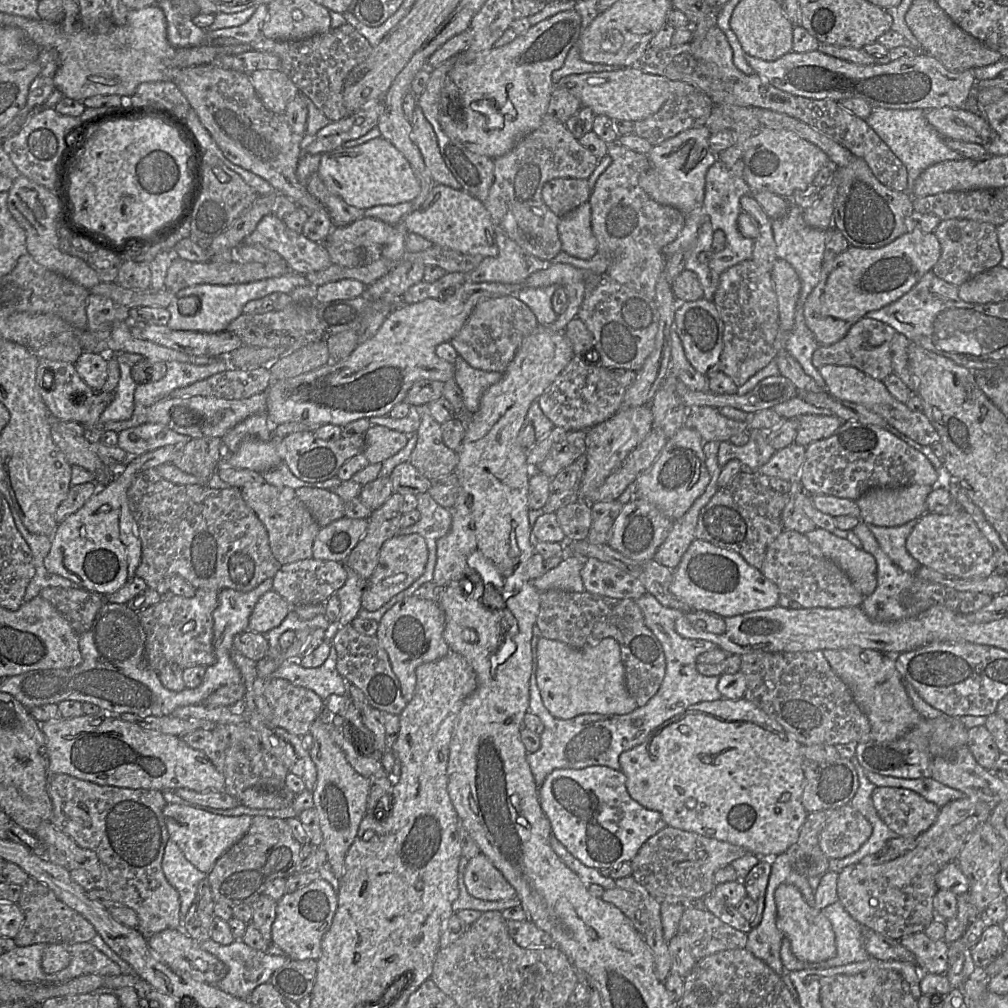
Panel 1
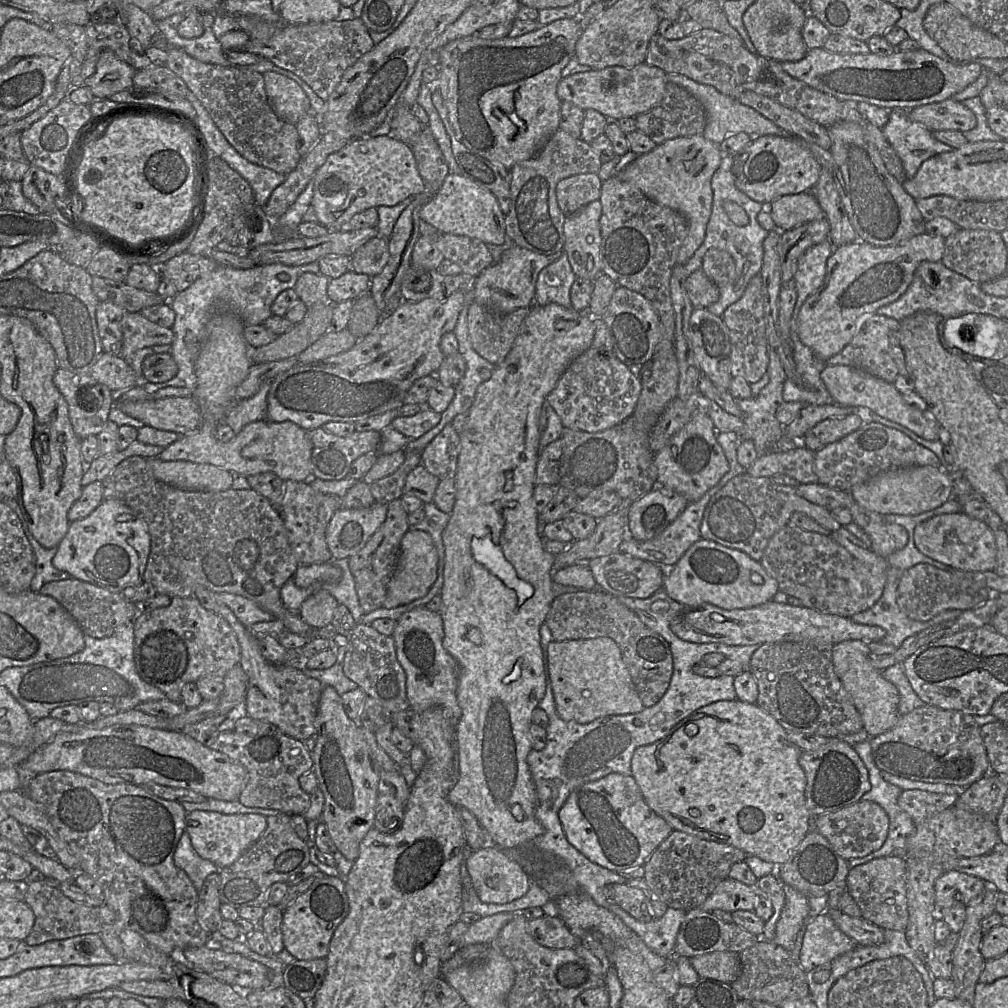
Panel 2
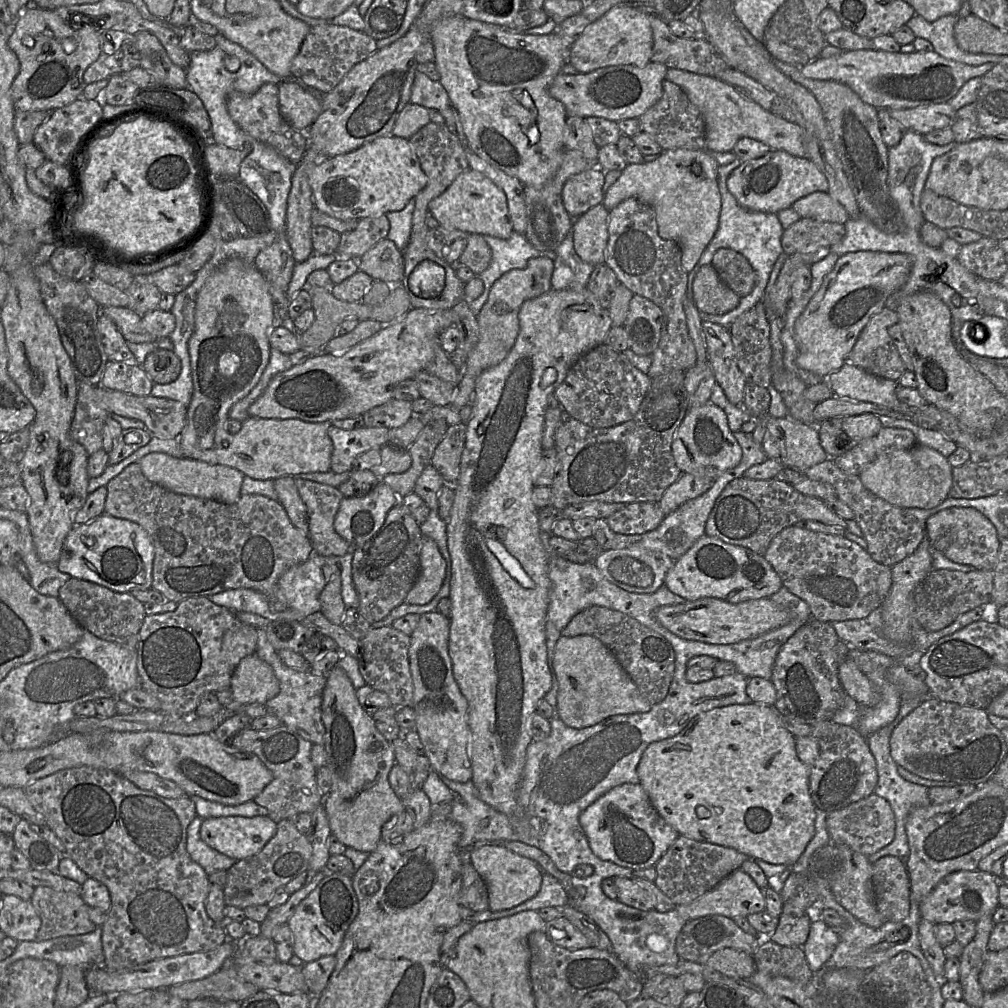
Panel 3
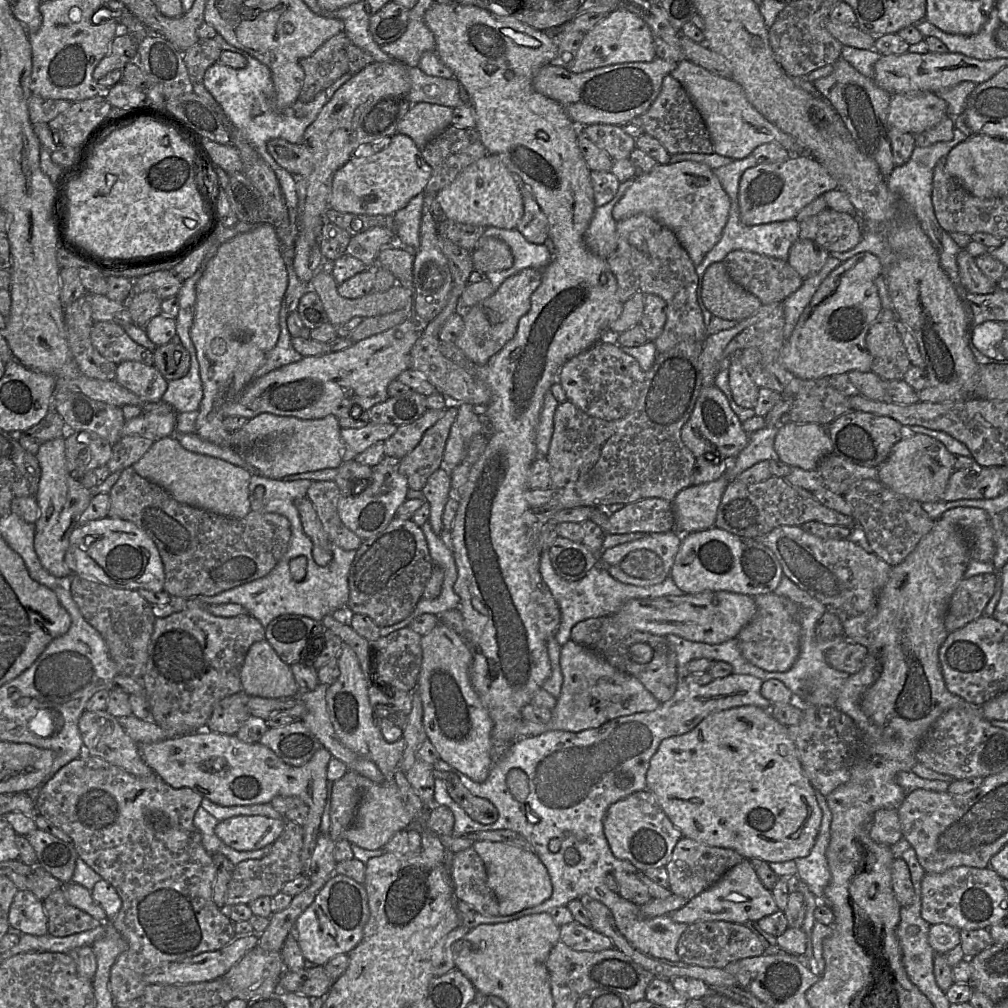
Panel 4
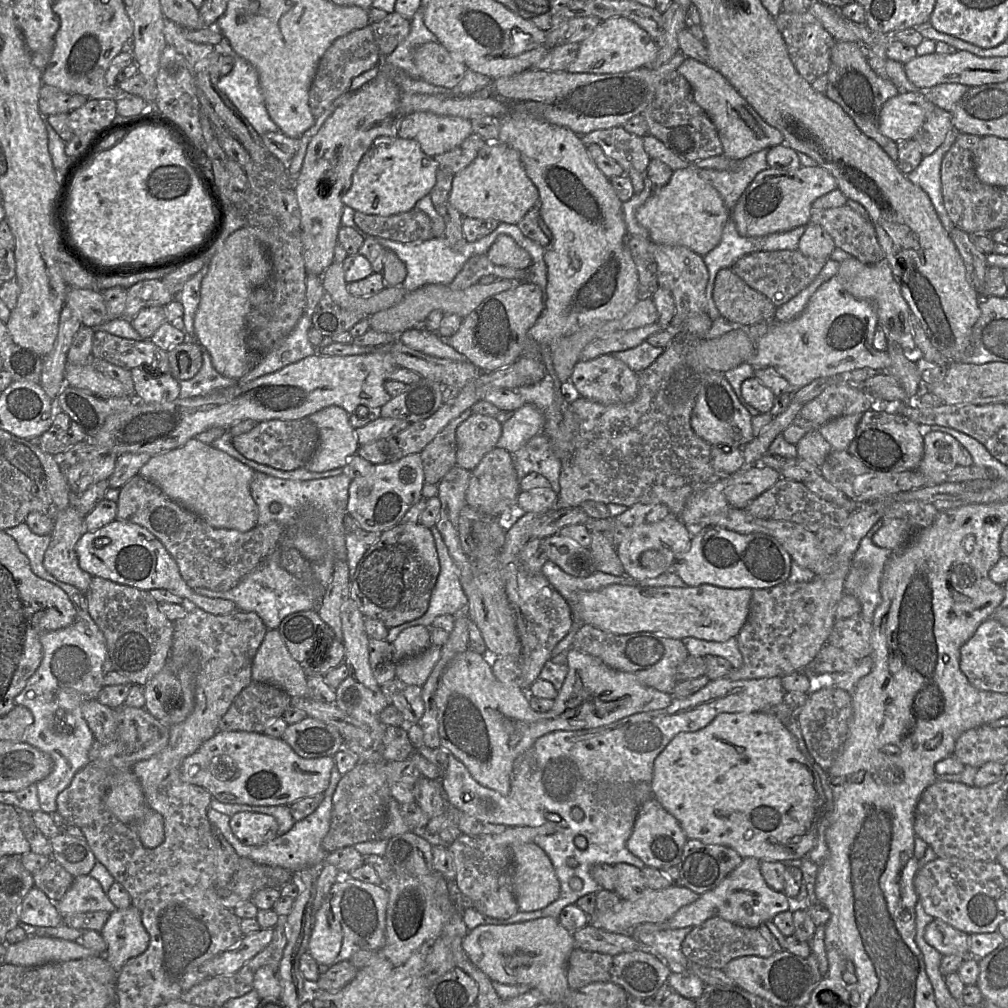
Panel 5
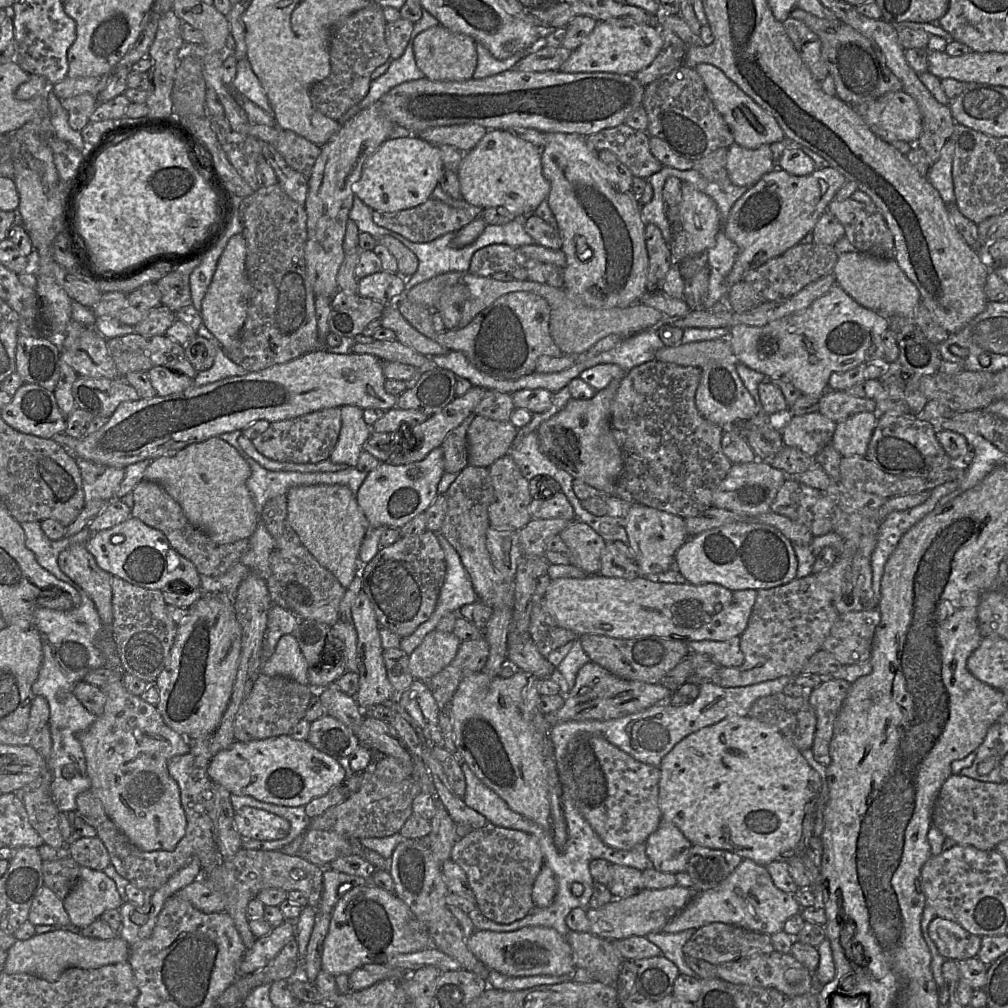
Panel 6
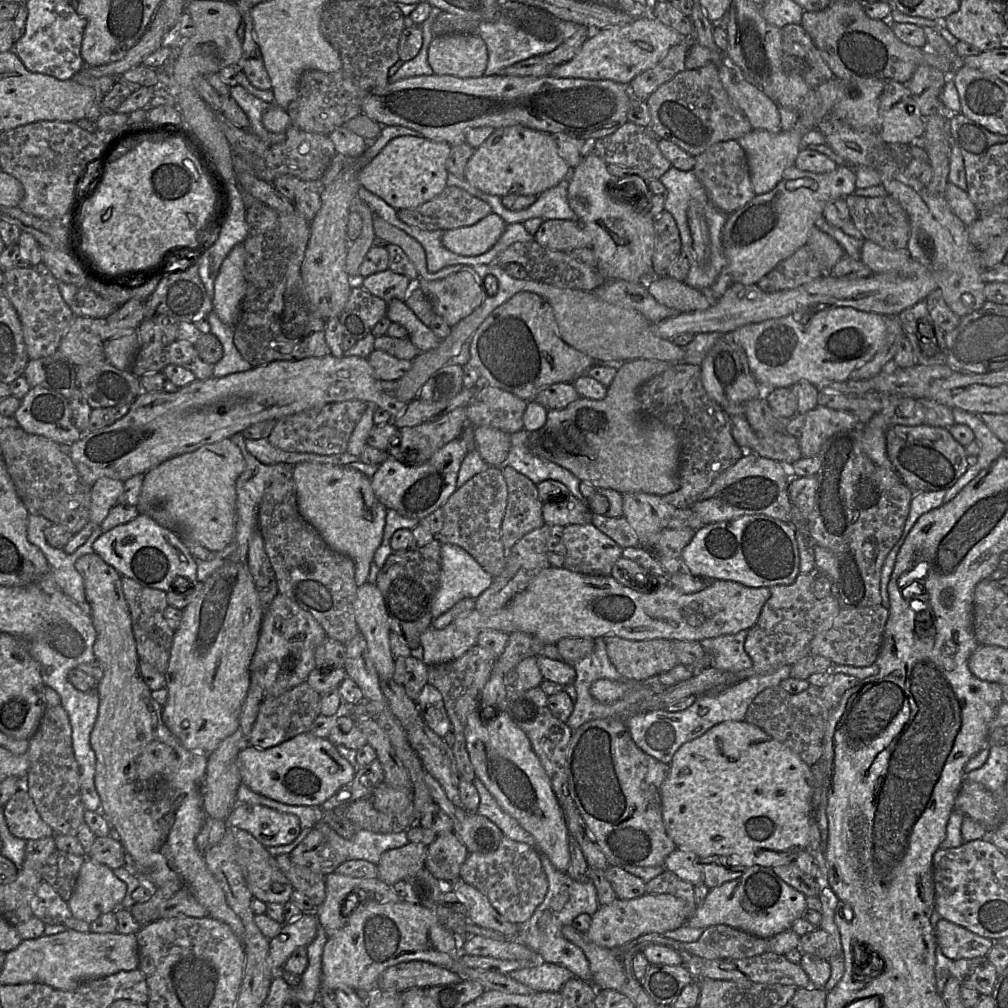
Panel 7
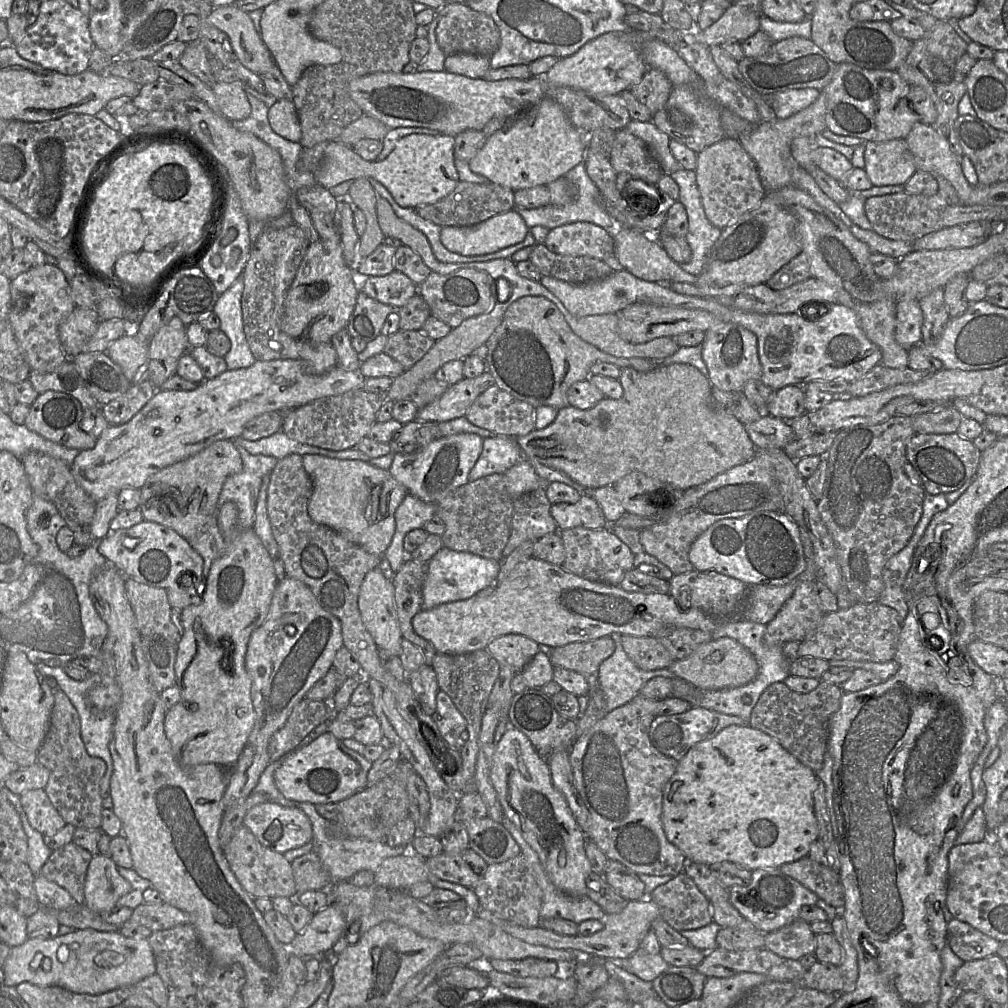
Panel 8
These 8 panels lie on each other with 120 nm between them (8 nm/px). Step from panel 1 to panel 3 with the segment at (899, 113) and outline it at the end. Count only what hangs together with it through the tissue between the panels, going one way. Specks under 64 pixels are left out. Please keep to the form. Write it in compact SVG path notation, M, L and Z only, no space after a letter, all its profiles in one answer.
M905 130L900 142L888 150L887 184L890 195L896 202L900 213L899 229L895 231L884 231L863 216L849 218L849 220L844 223L844 237L840 242L830 247L829 252L833 252L838 256L857 251L905 253L912 257L913 269L917 270L917 277L926 281L931 281L932 278L934 278L934 267L930 262L927 263L926 261L928 256L939 260L949 258L956 263L956 257L951 257L944 253L939 247L931 247L922 240L920 230L925 222L925 218L921 210L920 198L925 189L925 182L933 160L951 151L957 144L956 141L953 141L946 145L936 145L927 141L923 135L917 132Z

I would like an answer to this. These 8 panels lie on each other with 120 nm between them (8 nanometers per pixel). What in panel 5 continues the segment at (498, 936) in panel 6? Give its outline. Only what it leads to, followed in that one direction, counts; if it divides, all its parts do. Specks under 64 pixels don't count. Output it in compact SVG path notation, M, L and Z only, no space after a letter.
M542 917L509 925L477 926L465 936L462 948L469 960L492 981L525 984L545 995L545 1004L562 1004L569 989L567 962L575 948L572 934L556 918Z

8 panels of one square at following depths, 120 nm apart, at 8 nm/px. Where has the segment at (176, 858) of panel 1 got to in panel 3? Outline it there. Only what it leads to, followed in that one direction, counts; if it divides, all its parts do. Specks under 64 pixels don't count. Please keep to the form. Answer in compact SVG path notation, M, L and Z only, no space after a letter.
M196 816L187 829L186 849L191 859L210 875L218 870L227 871L238 860L209 847L200 837L203 818Z

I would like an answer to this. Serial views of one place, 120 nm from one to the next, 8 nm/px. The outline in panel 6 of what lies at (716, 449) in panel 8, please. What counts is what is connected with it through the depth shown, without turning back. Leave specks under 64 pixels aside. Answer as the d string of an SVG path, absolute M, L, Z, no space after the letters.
M621 379L612 380L605 389L598 391L591 399L571 398L561 411L541 423L536 430L540 450L550 461L575 479L580 479L604 495L615 494L615 484L623 470L621 449L612 434L610 423L612 403L620 383Z

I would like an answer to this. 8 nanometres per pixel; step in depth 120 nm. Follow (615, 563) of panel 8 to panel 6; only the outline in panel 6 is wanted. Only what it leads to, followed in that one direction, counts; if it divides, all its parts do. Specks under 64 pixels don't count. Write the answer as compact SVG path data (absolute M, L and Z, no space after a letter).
M572 521L559 536L570 549L570 564L588 575L599 574L606 541L588 524Z

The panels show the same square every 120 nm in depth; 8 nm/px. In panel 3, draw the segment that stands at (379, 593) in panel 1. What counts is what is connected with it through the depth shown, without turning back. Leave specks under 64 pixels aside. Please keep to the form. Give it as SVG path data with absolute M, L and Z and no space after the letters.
M422 538L420 548L420 572L404 603L425 605L439 592L446 570L446 562L441 556L435 542Z

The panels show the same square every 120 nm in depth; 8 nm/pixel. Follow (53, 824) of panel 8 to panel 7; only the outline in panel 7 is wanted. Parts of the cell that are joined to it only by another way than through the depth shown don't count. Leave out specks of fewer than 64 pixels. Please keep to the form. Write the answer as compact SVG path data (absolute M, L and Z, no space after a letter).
M24 788L10 798L3 813L10 833L17 838L28 841L54 836L52 828L43 821Z

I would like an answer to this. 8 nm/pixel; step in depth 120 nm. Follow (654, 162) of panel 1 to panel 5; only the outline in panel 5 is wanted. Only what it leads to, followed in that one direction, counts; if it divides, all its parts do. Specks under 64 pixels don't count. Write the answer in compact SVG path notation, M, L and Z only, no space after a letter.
M724 154L712 159L701 159L692 166L674 170L669 182L660 189L654 189L652 195L637 209L636 219L646 230L649 238L656 244L684 246L705 256L720 242L722 231L729 218L729 211L719 192L701 178L697 168L728 170L737 165L737 161Z

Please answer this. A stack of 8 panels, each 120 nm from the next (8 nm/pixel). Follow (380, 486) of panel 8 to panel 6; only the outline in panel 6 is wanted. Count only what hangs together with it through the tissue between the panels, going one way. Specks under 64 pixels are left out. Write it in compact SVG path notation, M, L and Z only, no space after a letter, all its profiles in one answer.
M342 485L292 487L287 492L287 521L305 548L321 566L329 570L347 588L359 568L359 550L370 528L356 495Z

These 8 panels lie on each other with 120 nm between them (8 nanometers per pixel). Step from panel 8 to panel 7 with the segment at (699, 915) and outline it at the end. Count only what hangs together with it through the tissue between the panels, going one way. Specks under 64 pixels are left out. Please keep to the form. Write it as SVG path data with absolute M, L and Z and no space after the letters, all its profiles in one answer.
M665 869L658 876L646 882L645 888L648 894L672 894L683 899L689 906L689 918L698 906L694 896L694 885L669 870Z

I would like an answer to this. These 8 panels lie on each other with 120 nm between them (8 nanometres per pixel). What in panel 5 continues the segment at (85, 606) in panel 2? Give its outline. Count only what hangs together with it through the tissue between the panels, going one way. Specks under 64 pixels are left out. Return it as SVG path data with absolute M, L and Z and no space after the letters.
M92 577L84 594L88 612L104 634L113 670L144 686L165 666L173 640L173 622L158 609L149 591Z

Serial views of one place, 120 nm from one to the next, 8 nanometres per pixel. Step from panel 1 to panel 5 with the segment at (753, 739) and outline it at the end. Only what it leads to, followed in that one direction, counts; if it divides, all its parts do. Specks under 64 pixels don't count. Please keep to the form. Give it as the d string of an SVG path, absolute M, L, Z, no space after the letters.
M725 712L702 729L677 734L654 760L651 791L663 808L676 818L688 839L723 845L734 849L742 858L754 857L760 861L791 861L807 857L816 844L819 824L826 810L826 796L817 771L800 751L796 738L770 712Z

